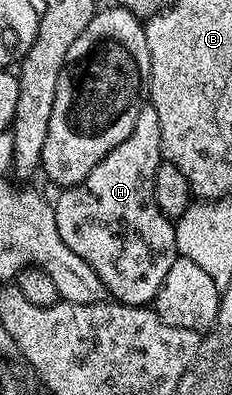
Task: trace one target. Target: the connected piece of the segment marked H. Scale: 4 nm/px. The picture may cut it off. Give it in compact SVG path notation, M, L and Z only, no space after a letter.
M145 103L129 139L125 139L125 143L117 143L117 147L113 147L113 151L109 151L109 155L105 155L93 171L89 171L80 185L64 188L60 192L63 194L53 201L57 231L61 231L65 247L69 247L73 255L81 255L81 259L97 271L97 279L105 283L108 294L120 305L150 306L179 252L172 218L166 217L161 207L157 207L157 199L153 199L153 175L157 175L162 155L161 119L157 119L155 108Z

